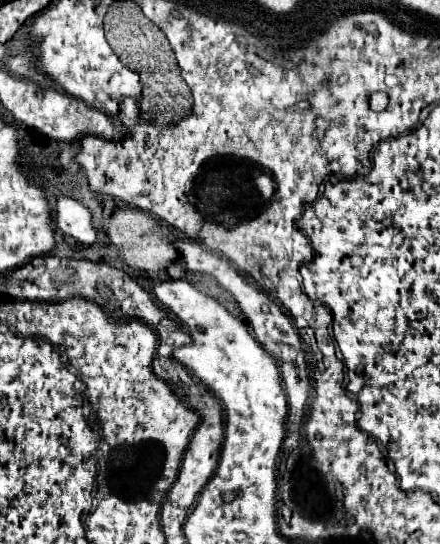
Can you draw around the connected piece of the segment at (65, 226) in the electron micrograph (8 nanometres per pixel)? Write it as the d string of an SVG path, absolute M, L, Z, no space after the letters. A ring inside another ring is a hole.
M59 197L55 203L55 225L65 235L81 241L81 243L95 243L97 233L91 225L91 211L71 197Z

